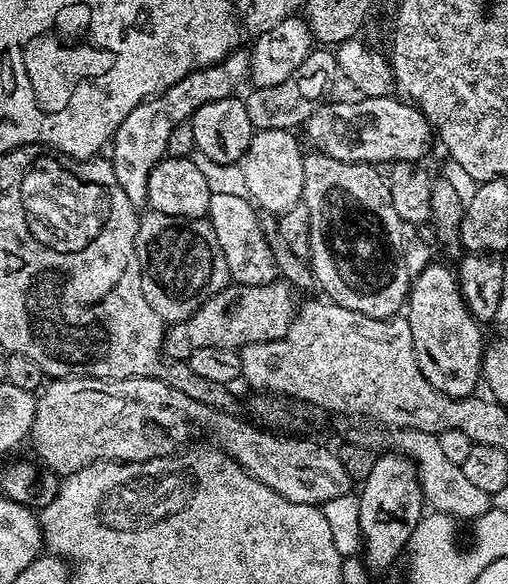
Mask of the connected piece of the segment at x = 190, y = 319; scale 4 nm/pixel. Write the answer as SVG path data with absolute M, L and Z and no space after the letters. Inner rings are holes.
M278 278L270 284L230 283L223 290L206 295L201 309L176 321L164 333L163 351L170 361L185 362L195 350L203 346L240 349L242 344L258 340L275 340L284 336L295 315L294 289Z

